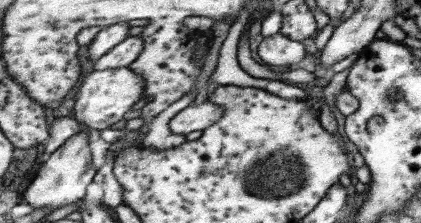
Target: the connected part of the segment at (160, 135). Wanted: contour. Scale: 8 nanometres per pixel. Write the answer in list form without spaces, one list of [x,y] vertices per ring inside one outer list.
[[[193,88],[186,96],[183,95],[180,99],[176,99],[170,106],[149,120],[147,133],[141,140],[140,147],[148,150],[164,150],[182,144],[185,141],[184,135],[172,134],[168,130],[167,124],[172,116],[179,110],[186,108],[190,104],[190,100],[196,96],[196,90]]]

